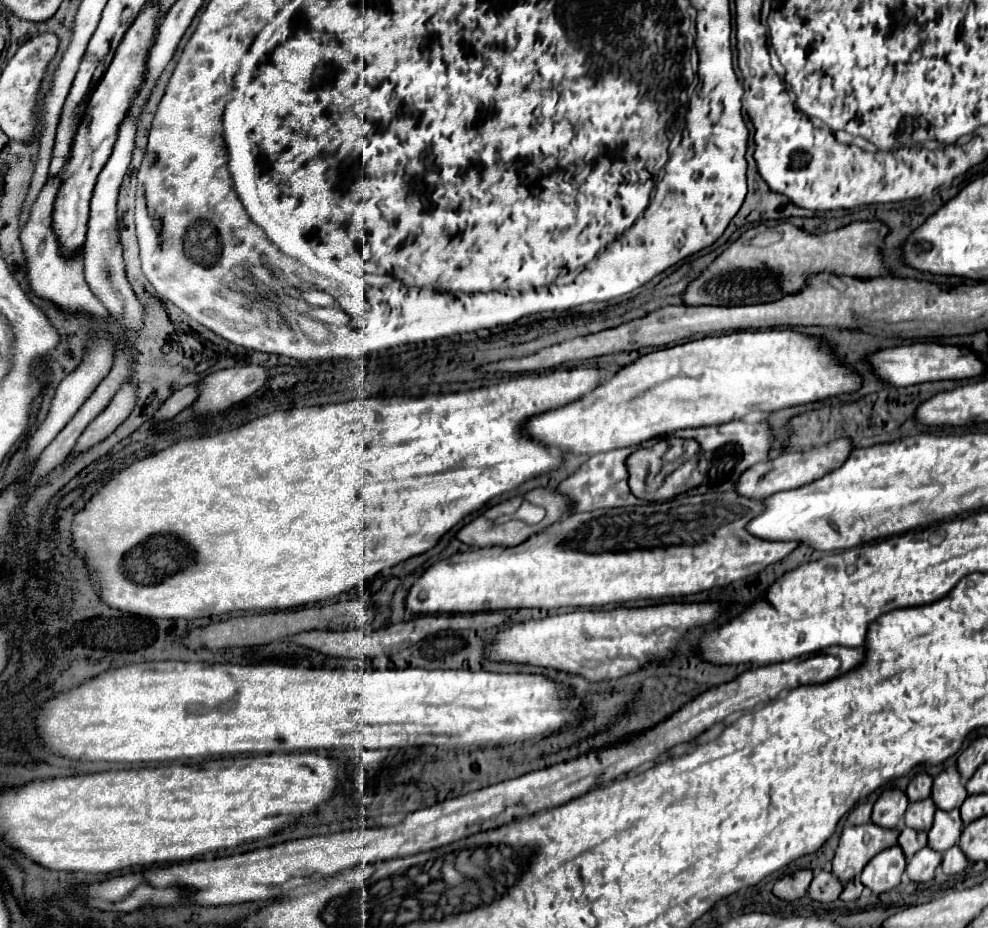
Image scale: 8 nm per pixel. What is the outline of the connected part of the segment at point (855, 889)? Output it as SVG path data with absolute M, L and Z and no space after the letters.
M859 879L845 883L845 889L841 893L841 901L855 901L855 899L859 899L861 891L863 891L863 883Z

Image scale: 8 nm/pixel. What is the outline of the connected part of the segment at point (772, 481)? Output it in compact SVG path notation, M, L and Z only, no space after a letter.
M837 439L833 443L827 443L827 445L821 445L821 447L813 447L811 451L805 451L805 453L797 451L797 453L779 455L775 459L761 461L761 463L749 467L745 471L745 475L739 477L739 481L735 485L735 491L741 493L743 497L753 497L757 501L763 501L763 499L767 499L773 493L801 487L801 485L805 485L809 481L815 481L815 479L823 477L825 473L841 467L845 463L845 459L849 457L849 453L851 453L851 441L849 439Z

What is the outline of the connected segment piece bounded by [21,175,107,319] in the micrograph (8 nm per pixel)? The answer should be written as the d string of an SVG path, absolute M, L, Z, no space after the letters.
M61 175L47 179L47 183L43 185L39 197L35 199L29 211L29 221L21 229L21 245L25 251L25 259L27 259L27 277L29 277L31 289L39 297L55 301L61 309L67 309L71 313L87 313L87 315L105 319L107 309L91 293L83 277L83 251L77 251L75 255L63 255L57 235L53 231L51 215L53 215L53 203L55 203L59 187L61 187Z

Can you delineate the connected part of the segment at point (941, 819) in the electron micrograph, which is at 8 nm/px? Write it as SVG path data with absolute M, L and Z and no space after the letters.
M959 809L953 811L937 811L935 813L935 823L931 827L931 831L927 833L927 845L931 849L935 849L937 853L947 851L949 847L959 843L963 831L963 821L959 815Z

